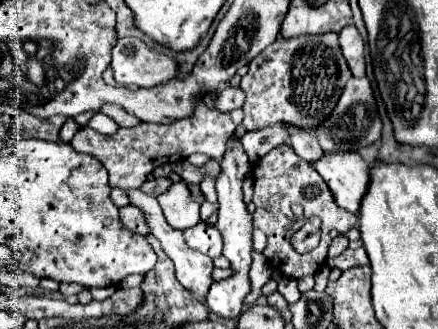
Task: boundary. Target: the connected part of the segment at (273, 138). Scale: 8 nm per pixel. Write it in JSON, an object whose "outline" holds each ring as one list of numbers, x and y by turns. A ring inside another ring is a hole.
{"outline":[[280,122,280,124,272,124,268,128,260,128,260,130,252,130,246,132,242,136,242,146,248,154,248,158,252,162,258,162,262,156,266,156,272,148,280,146,280,144,288,144,290,136,288,136,288,122]]}

